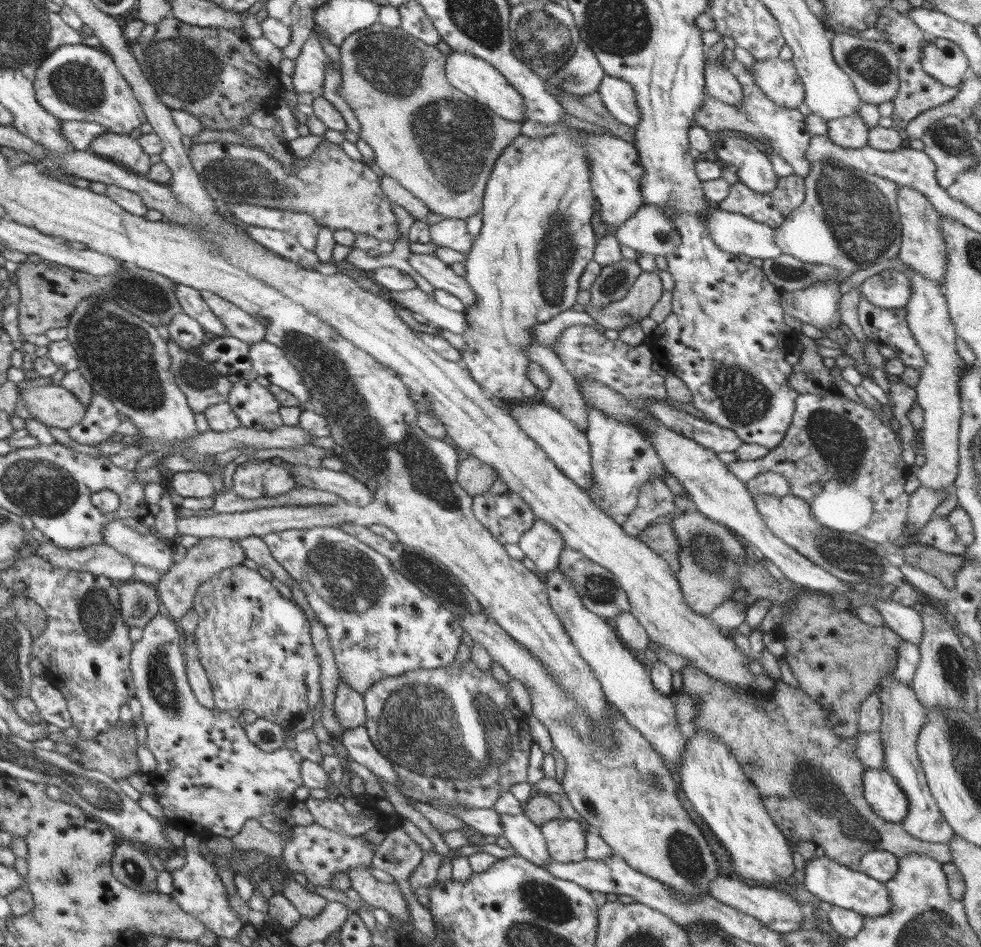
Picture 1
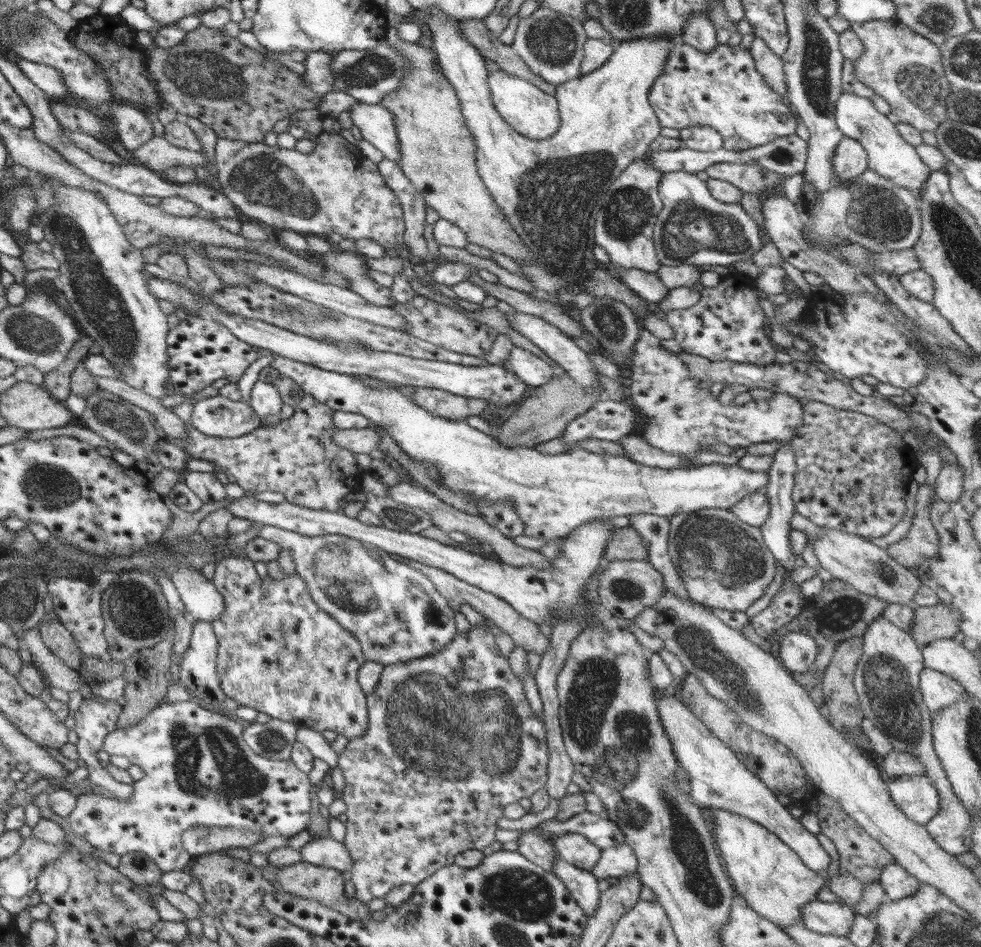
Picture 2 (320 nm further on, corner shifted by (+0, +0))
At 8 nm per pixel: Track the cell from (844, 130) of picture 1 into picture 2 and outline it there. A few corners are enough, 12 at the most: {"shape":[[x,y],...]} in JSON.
{"shape":[[843,136],[834,151],[833,173],[845,182],[867,169],[867,152]]}

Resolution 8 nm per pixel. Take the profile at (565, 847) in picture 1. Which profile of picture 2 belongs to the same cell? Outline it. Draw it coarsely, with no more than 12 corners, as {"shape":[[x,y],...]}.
{"shape":[[568,832],[551,841],[557,854],[590,871],[601,848]]}

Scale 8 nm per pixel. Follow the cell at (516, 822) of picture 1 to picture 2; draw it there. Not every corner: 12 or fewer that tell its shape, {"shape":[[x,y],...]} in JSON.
{"shape":[[554,859],[555,876],[590,917],[601,892],[590,871]]}

